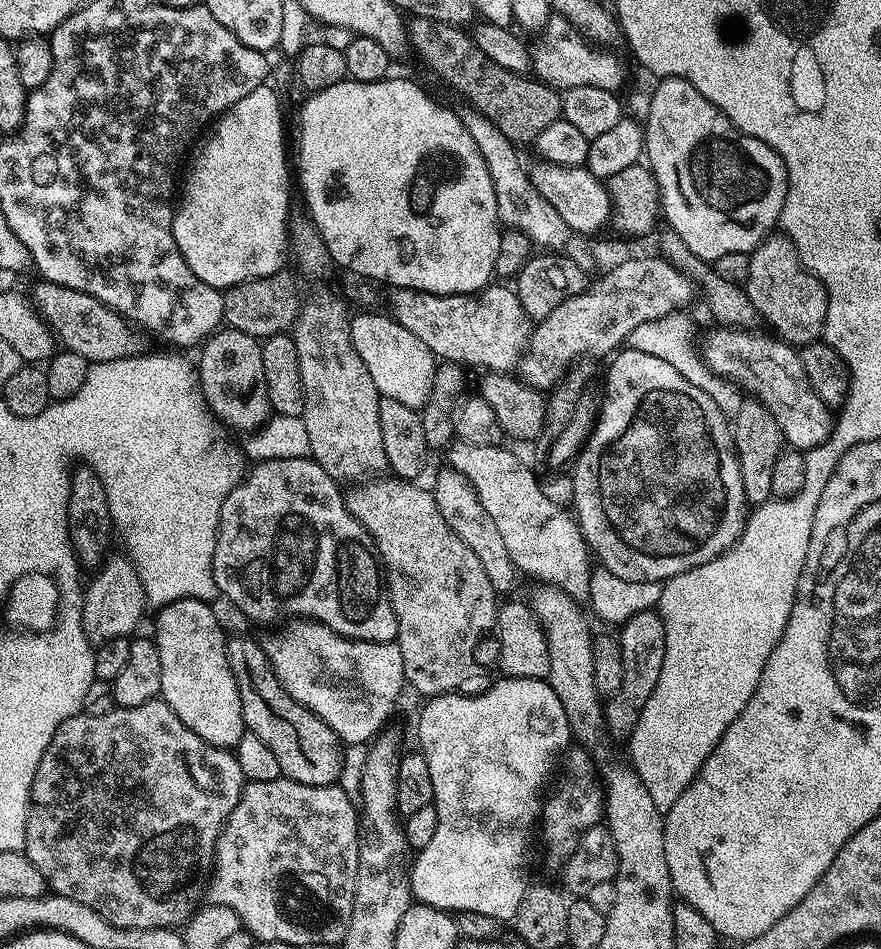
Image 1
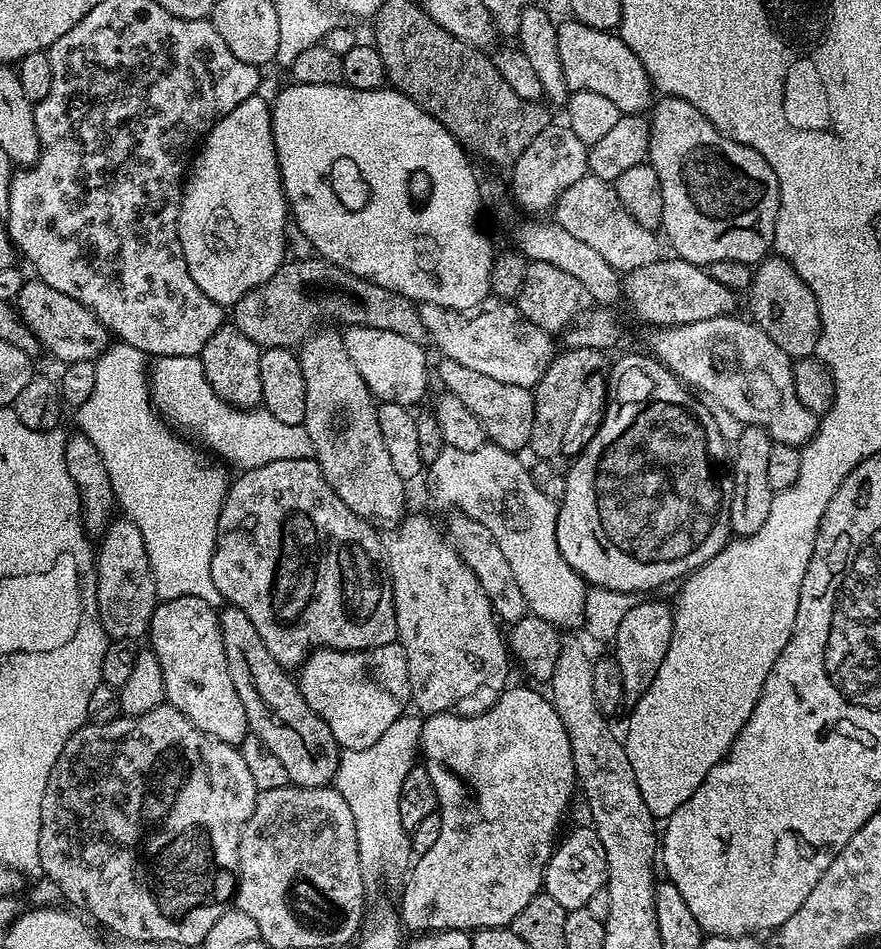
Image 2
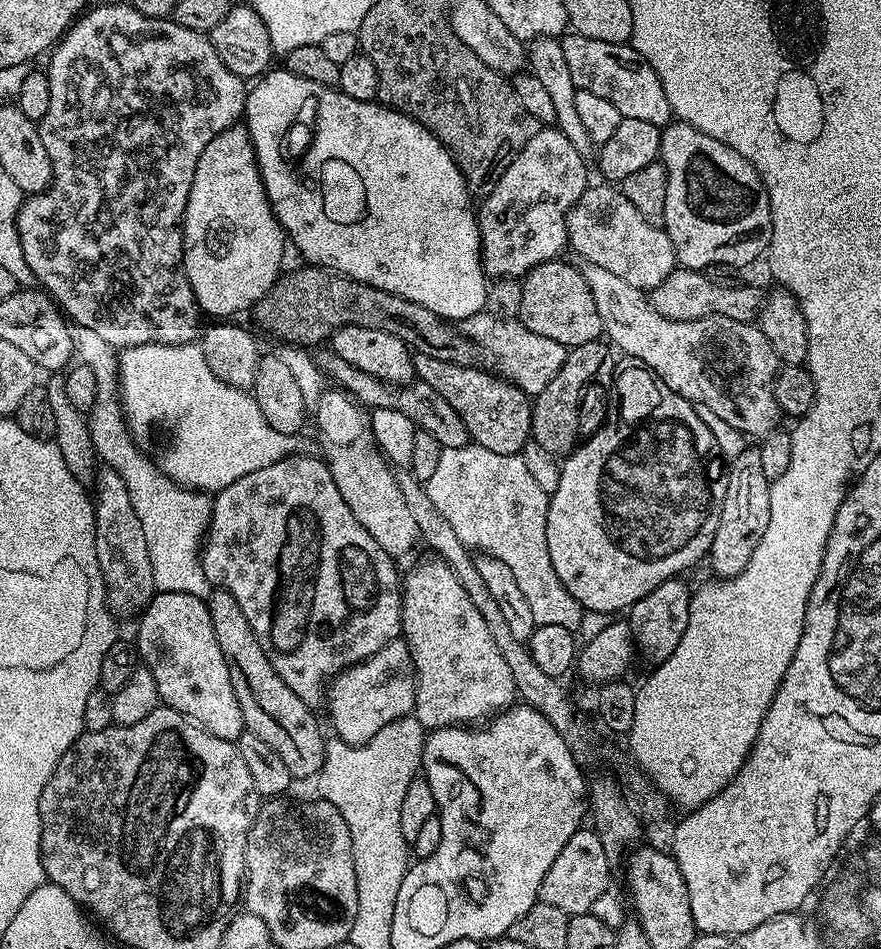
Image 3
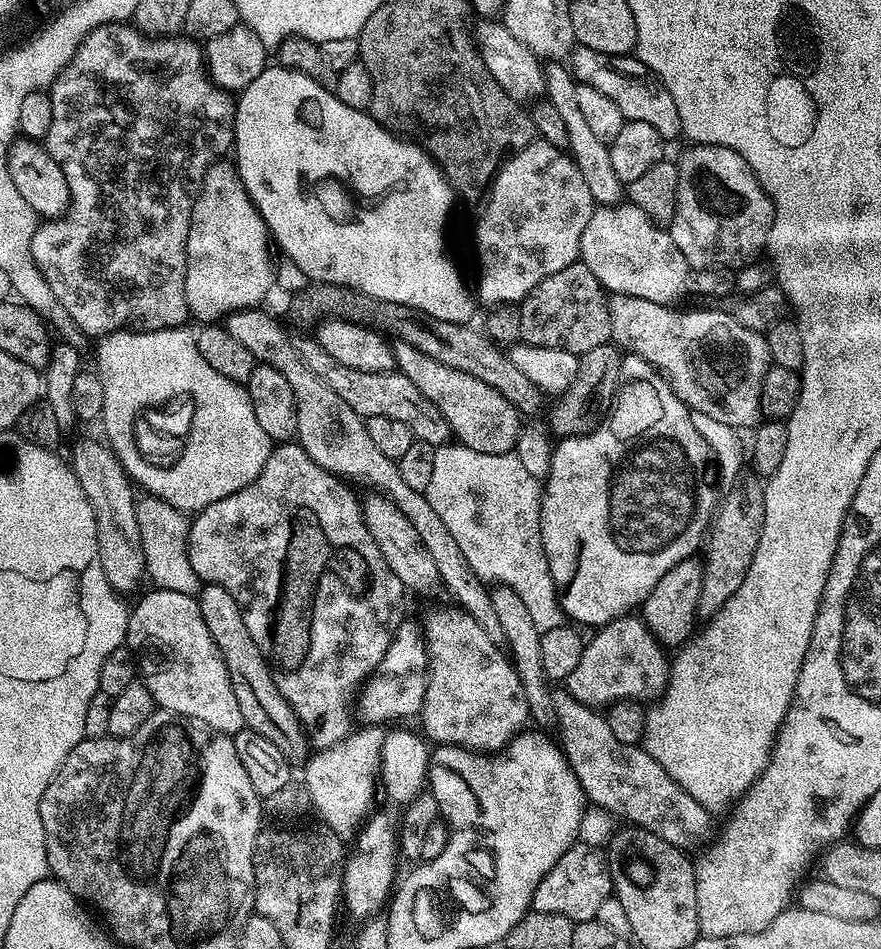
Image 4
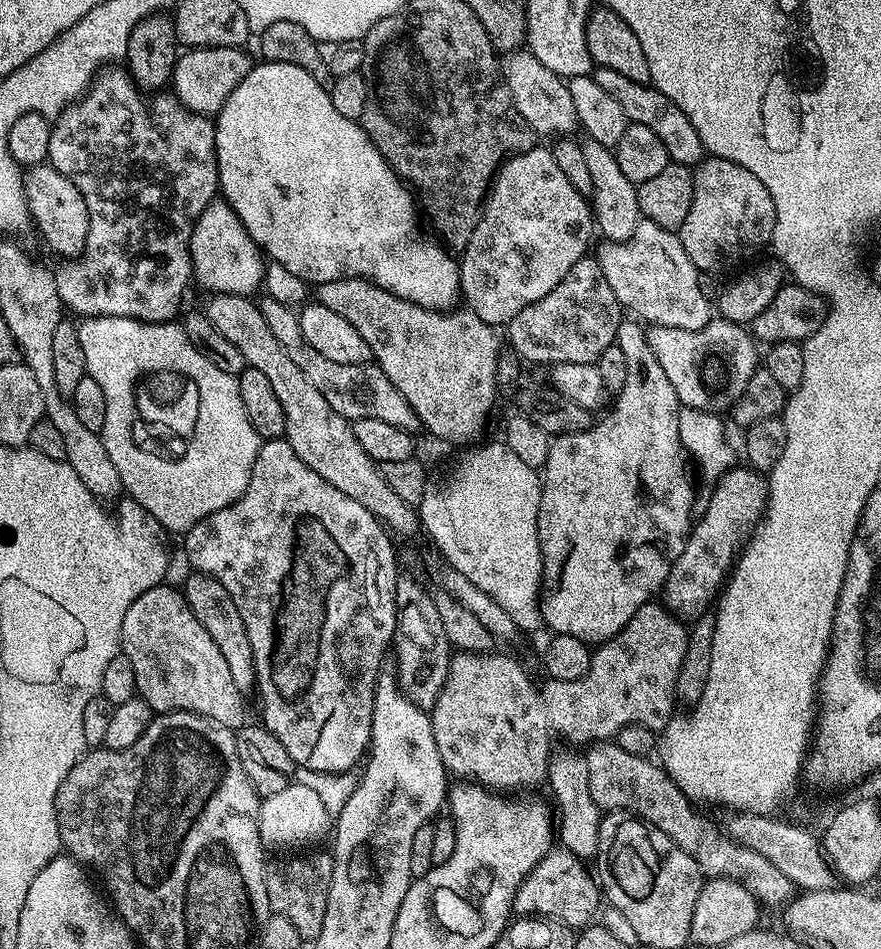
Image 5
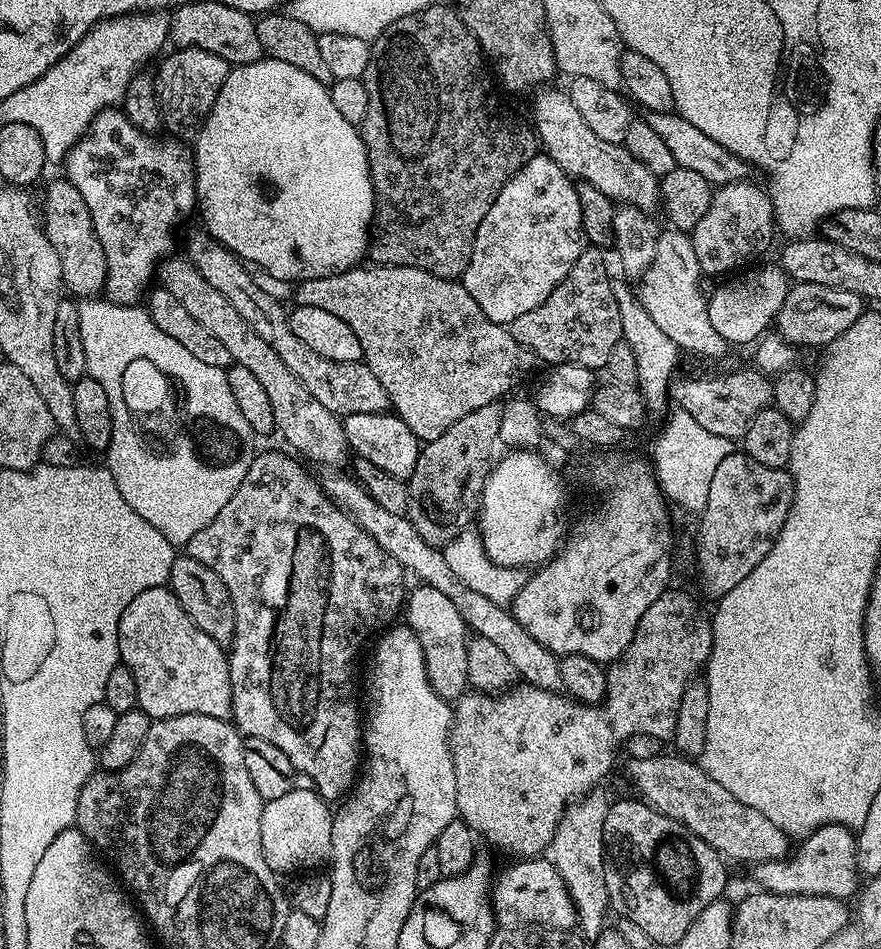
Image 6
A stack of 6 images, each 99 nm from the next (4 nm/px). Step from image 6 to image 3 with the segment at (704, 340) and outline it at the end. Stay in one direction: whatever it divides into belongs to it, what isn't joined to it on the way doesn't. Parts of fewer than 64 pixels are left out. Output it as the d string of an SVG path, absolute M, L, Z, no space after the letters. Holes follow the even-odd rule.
M615 187L608 191L604 208L608 208L608 212L616 208L616 224L612 224L612 232L608 232L612 240L604 240L604 244L600 244L598 260L596 260L596 248L584 248L584 253L579 257L587 263L608 270L618 278L625 279L635 288L641 290L656 288L672 273L678 262L668 233L663 227L646 222L642 214L639 214L633 204Z

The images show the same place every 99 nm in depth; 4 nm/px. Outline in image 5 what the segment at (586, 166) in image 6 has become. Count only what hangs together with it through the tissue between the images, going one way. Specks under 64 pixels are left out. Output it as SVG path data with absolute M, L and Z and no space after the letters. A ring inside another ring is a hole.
M517 50L507 53L502 60L502 75L508 83L518 114L522 114L526 122L530 122L537 137L568 138L573 135L572 131L577 131L576 111L565 77L542 66L542 62L538 62L532 52Z

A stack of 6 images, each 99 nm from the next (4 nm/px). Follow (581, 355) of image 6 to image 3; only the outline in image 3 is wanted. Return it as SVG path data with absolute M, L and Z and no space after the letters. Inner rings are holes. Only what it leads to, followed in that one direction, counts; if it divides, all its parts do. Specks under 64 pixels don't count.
M560 258L548 260L523 277L518 319L526 326L526 330L534 330L534 334L542 334L542 338L554 338L554 342L572 349L583 343L600 340L604 327L602 318L598 318L598 306L594 304L594 294L586 284L583 271L562 261Z

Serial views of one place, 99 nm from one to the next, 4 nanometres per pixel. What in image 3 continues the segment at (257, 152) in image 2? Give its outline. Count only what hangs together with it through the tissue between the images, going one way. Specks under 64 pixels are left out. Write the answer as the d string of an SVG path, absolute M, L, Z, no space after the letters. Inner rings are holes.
M237 122L231 128L222 130L222 134L218 134L214 138L214 142L210 142L210 146L206 146L206 150L202 150L202 158L198 158L198 166L194 170L194 182L190 186L190 194L186 202L186 210L182 221L182 231L184 233L184 273L190 282L190 286L194 290L194 298L198 302L201 313L212 315L212 318L232 318L235 312L240 312L243 308L251 309L253 305L259 303L265 294L276 285L277 280L282 275L280 263L284 260L284 244L286 248L286 233L284 227L278 222L278 218L272 209L272 203L268 200L268 195L264 189L264 180L260 176L260 167L256 165L256 151L252 145L252 139L248 133L247 127L243 123Z

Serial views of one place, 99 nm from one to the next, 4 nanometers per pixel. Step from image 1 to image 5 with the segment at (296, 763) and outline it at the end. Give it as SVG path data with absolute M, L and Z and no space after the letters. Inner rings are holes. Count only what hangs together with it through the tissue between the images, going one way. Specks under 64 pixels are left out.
M193 571L182 583L182 591L190 610L194 610L194 618L202 622L206 634L214 638L214 646L218 646L222 659L230 669L234 678L234 686L245 694L251 693L256 686L256 667L254 666L254 652L250 650L250 637L246 635L246 626L242 623L242 614L238 614L238 606L234 606L234 598L226 591L226 586L205 572Z

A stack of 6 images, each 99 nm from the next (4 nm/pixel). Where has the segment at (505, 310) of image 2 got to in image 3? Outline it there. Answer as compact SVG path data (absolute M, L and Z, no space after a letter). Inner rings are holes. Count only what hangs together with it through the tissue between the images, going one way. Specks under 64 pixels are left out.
M487 311L474 314L468 320L459 321L458 328L479 351L480 348L484 351L485 358L493 364L491 367L503 379L521 388L529 398L535 398L553 381L558 370L562 369L563 360L569 351L563 344L554 342L554 338L542 338L542 334L526 330L526 326L520 323L519 319L504 319Z

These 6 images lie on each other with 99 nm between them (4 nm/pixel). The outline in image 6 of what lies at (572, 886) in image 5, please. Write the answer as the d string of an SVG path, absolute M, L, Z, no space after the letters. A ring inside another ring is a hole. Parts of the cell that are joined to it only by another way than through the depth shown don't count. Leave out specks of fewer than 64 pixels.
M520 858L504 873L495 877L492 886L492 914L501 928L566 928L577 927L576 907L562 882L562 874L548 858Z

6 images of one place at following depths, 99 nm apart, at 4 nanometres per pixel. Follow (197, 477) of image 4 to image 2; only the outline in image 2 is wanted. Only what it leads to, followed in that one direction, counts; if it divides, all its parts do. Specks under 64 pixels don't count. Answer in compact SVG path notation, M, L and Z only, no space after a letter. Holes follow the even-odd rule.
M161 356L153 364L156 365L150 368L150 395L161 417L176 420L175 427L181 433L197 436L192 438L225 465L233 464L236 470L247 470L266 466L266 462L313 459L314 442L303 424L290 426L281 422L263 406L245 410L227 404L210 386L199 356Z

